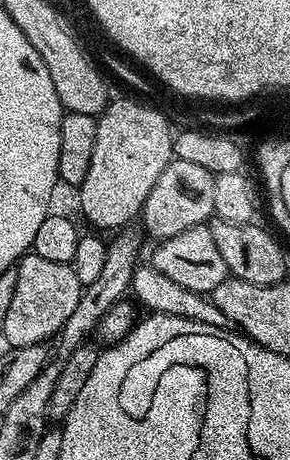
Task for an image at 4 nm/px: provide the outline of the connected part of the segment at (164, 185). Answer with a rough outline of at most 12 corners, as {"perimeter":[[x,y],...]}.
{"perimeter":[[170,160],[140,214],[166,241],[214,217],[215,176]]}

